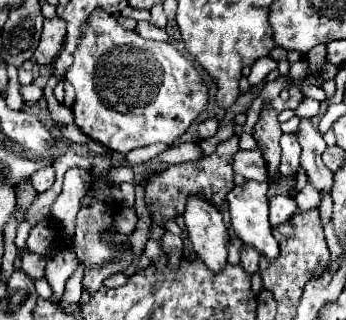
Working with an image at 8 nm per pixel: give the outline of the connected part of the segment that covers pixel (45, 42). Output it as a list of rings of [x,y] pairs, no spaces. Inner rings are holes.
[[[59,17],[45,19],[43,21],[43,35],[39,41],[39,47],[35,51],[35,59],[39,65],[51,65],[51,61],[57,57],[65,41],[65,21]]]

